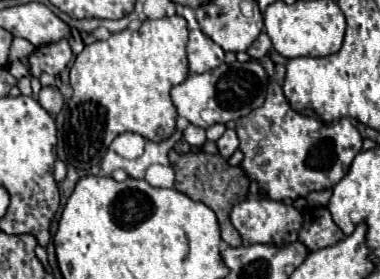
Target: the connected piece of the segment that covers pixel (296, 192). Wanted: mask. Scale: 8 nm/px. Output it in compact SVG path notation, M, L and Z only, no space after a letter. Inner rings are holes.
M275 82L269 84L263 106L237 120L237 136L241 140L239 150L245 154L241 162L243 170L271 200L295 200L313 190L333 188L333 184L349 172L349 164L361 150L363 142L359 130L349 118L323 124L315 118L297 114L285 100L281 86Z

